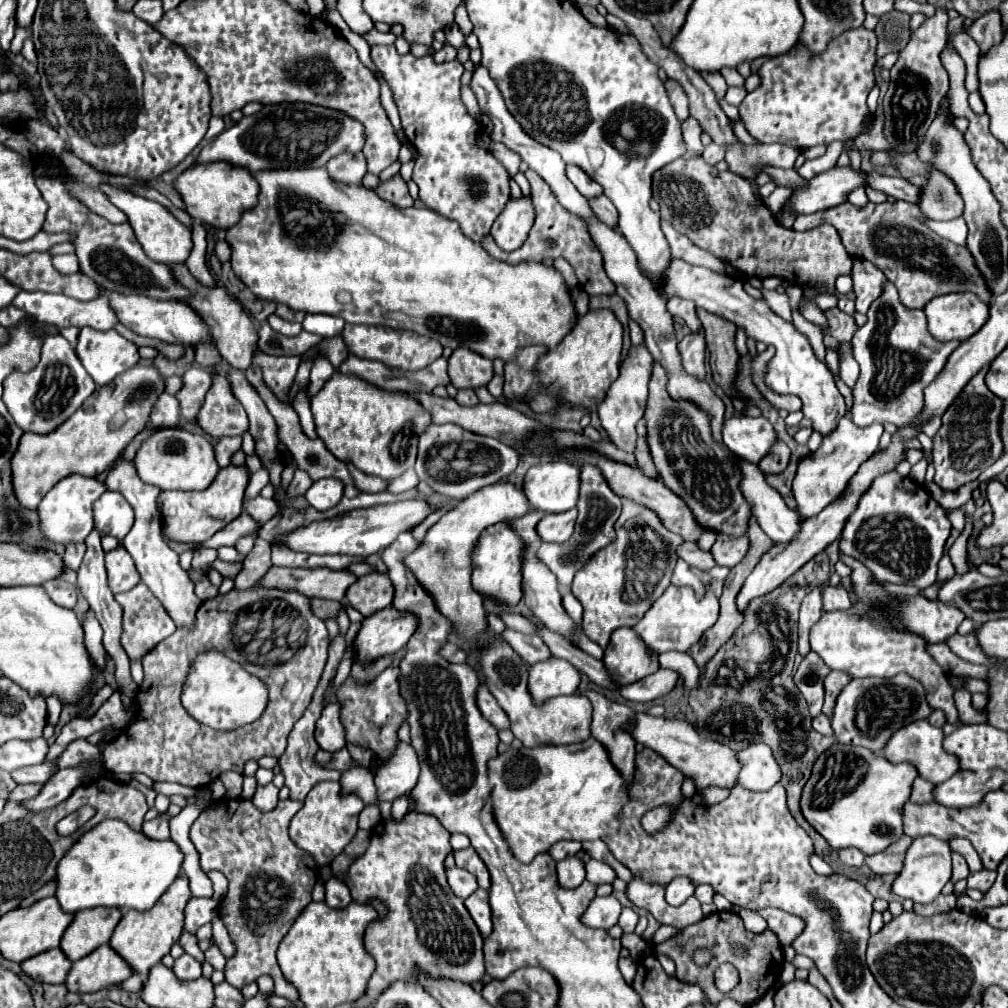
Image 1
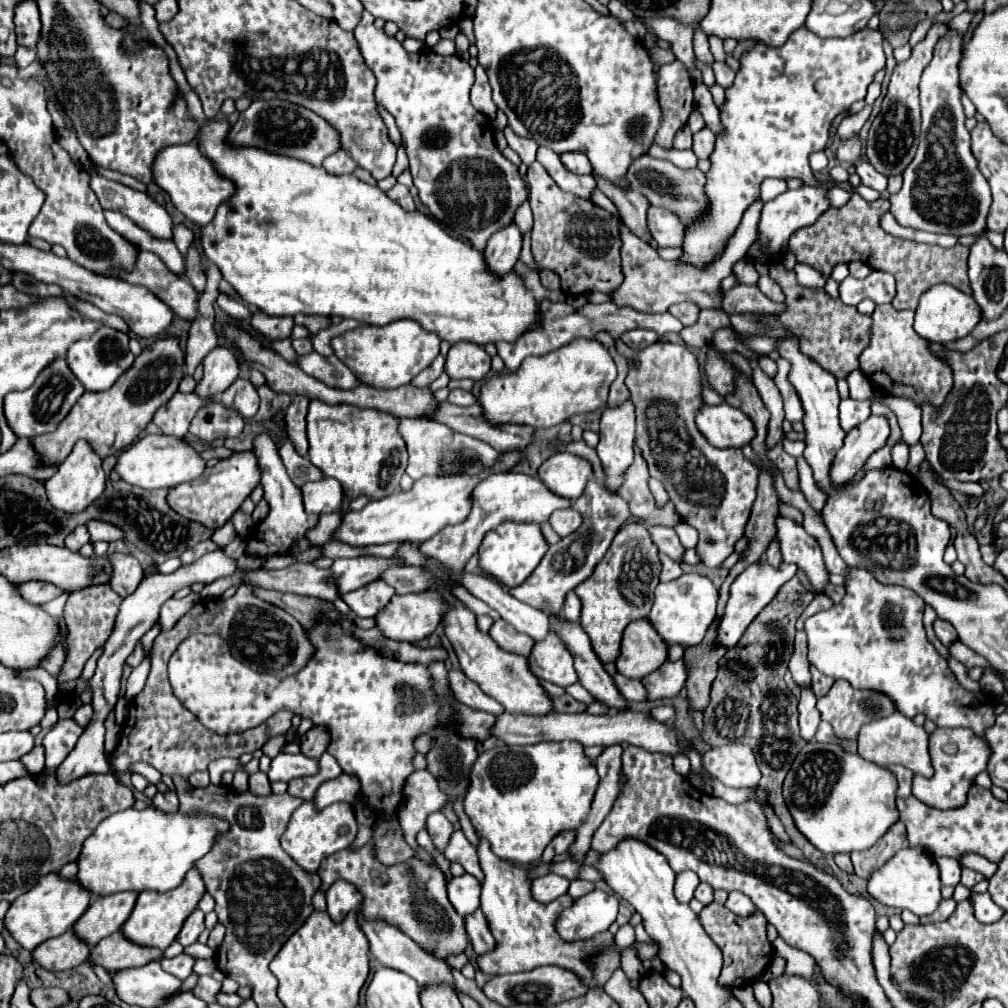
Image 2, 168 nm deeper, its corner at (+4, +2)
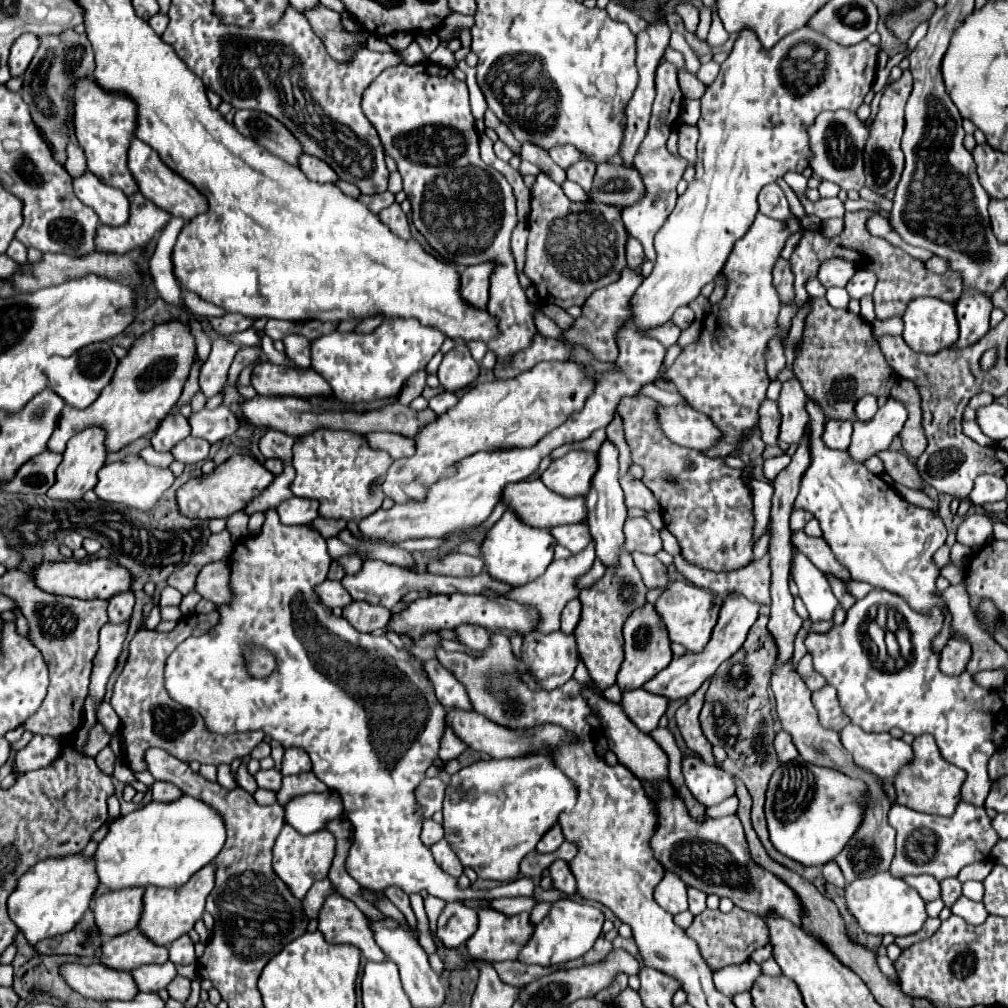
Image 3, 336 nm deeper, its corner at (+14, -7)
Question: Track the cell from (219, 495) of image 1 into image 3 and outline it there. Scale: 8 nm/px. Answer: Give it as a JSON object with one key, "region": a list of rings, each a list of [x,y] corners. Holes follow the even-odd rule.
{"region":[[[230,456],[224,464],[216,466],[216,470],[208,476],[192,478],[188,480],[178,492],[178,510],[186,518],[200,518],[200,520],[212,520],[212,518],[228,518],[230,514],[246,508],[270,482],[274,480],[274,474],[270,474],[256,458],[252,456]]]}

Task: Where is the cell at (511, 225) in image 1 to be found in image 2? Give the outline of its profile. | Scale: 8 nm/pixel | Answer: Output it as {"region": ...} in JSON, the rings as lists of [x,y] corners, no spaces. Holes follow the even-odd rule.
{"region":[[[514,223],[508,225],[506,229],[494,233],[490,237],[486,249],[482,251],[490,273],[506,275],[518,261],[520,249],[522,249],[522,235]]]}

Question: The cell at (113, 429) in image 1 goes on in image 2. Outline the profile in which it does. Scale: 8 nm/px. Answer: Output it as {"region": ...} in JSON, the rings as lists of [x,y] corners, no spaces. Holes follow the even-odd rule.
{"region":[[[168,335],[164,339],[158,339],[146,349],[142,349],[142,353],[132,363],[132,369],[128,369],[128,373],[122,373],[116,385],[112,385],[112,389],[104,393],[86,391],[70,409],[66,419],[58,425],[58,429],[48,435],[34,437],[32,445],[36,451],[40,451],[40,455],[44,453],[42,457],[48,463],[60,465],[72,451],[74,443],[78,439],[86,439],[96,449],[96,453],[102,459],[106,459],[108,455],[114,455],[120,449],[128,447],[146,429],[156,409],[168,403],[172,395],[178,391],[182,377],[184,377],[184,351],[180,349],[180,337]]]}

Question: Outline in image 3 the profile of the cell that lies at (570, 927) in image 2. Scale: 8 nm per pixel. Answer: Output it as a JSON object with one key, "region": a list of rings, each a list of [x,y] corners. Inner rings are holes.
{"region":[[[568,898],[558,900],[552,904],[552,910],[548,912],[548,916],[536,926],[532,940],[528,942],[528,946],[524,946],[518,960],[528,962],[528,964],[552,966],[552,964],[560,964],[560,962],[580,958],[598,940],[598,936],[602,932],[602,924],[604,924],[604,914],[598,908],[568,900]]]}

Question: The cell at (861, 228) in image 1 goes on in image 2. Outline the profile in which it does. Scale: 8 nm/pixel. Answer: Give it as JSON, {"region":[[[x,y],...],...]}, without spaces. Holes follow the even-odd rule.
{"region":[[[852,195],[844,207],[830,207],[814,225],[798,229],[790,237],[790,249],[796,253],[800,263],[814,267],[824,277],[830,275],[834,265],[850,261],[864,261],[872,269],[888,271],[896,279],[896,297],[892,301],[894,309],[916,309],[918,297],[938,283],[954,285],[956,289],[972,295],[968,281],[968,247],[954,245],[950,249],[942,249],[938,245],[892,237],[880,227],[880,217],[888,207],[888,199],[876,199],[870,203],[860,195]]]}

